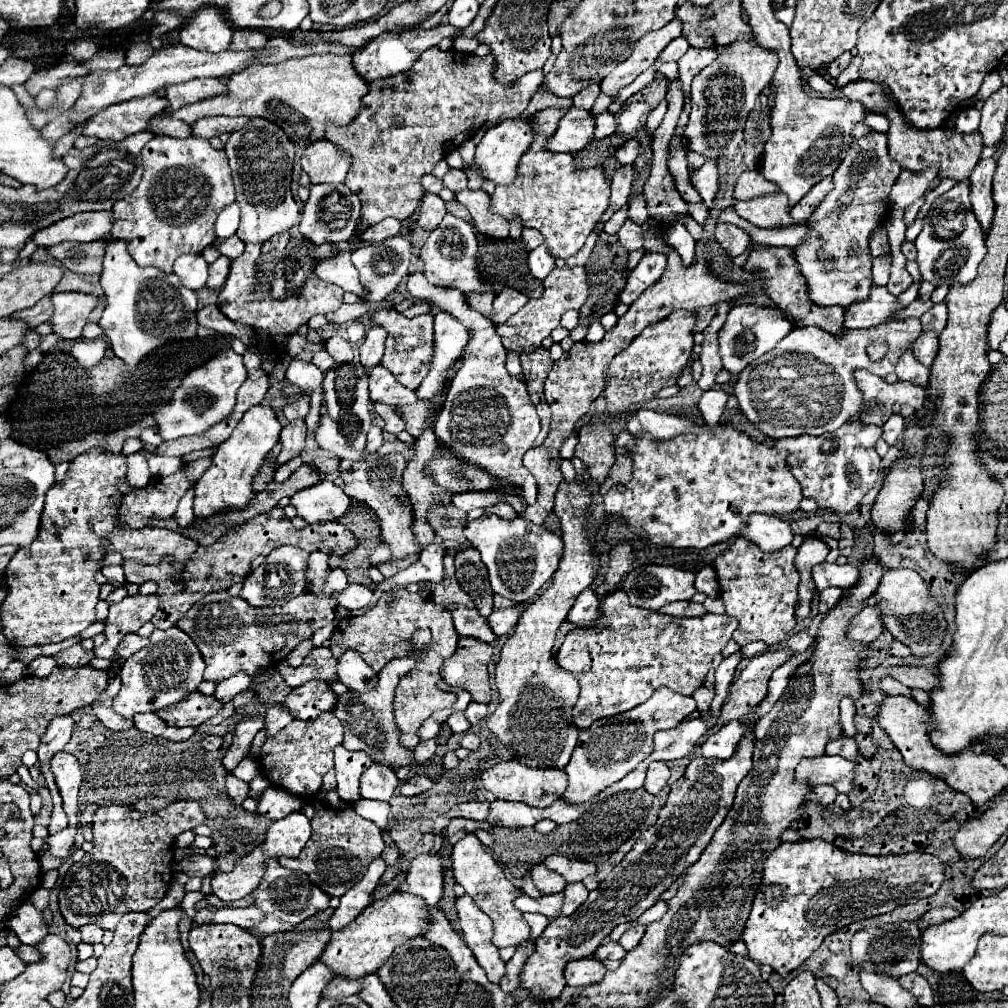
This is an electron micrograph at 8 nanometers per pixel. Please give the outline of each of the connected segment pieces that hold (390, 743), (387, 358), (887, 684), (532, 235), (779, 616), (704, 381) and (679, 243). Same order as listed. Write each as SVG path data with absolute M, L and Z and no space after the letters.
M417 654L407 656L407 658L395 658L379 672L377 688L373 688L365 694L347 692L345 696L339 696L339 702L337 702L337 708L333 710L333 714L343 722L343 728L345 728L343 746L347 750L363 750L363 752L367 752L367 756L375 764L389 766L393 770L397 770L401 766L413 766L415 764L413 750L407 750L399 742L401 730L397 728L397 722L393 716L393 699L401 676L407 674L407 670L415 668L417 658L419 658Z
M377 308L371 316L375 326L383 326L387 330L385 340L385 354L381 358L381 366L389 368L389 372L409 390L417 390L427 370L431 368L431 354L433 354L433 316L421 314L415 318L405 318L393 308Z
M885 678L885 680L881 680L881 688L883 688L887 694L891 694L891 696L901 694L901 696L909 696L909 698L913 698L911 688L905 688L905 686L899 684L895 678Z
M524 228L522 230L522 239L526 244L526 250L531 252L544 241L542 234L535 229L532 228Z
M741 536L721 556L717 556L713 568L719 578L719 598L723 600L727 614L739 620L739 628L733 632L733 640L739 646L749 642L765 642L767 646L775 646L795 628L799 584L799 572L793 564L795 554L795 546L785 546L779 552L767 554Z
M721 302L717 304L717 316L711 320L711 324L703 330L705 342L703 342L703 352L701 352L701 364L703 364L703 376L697 382L701 390L711 390L715 386L717 374L723 370L723 362L719 358L719 340L717 334L727 318L727 312L731 310L731 304Z
M673 222L673 224L667 224L665 230L663 230L663 240L669 244L669 246L675 246L681 260L683 260L683 266L689 266L695 258L695 240L691 238L689 230L679 224L679 222Z

